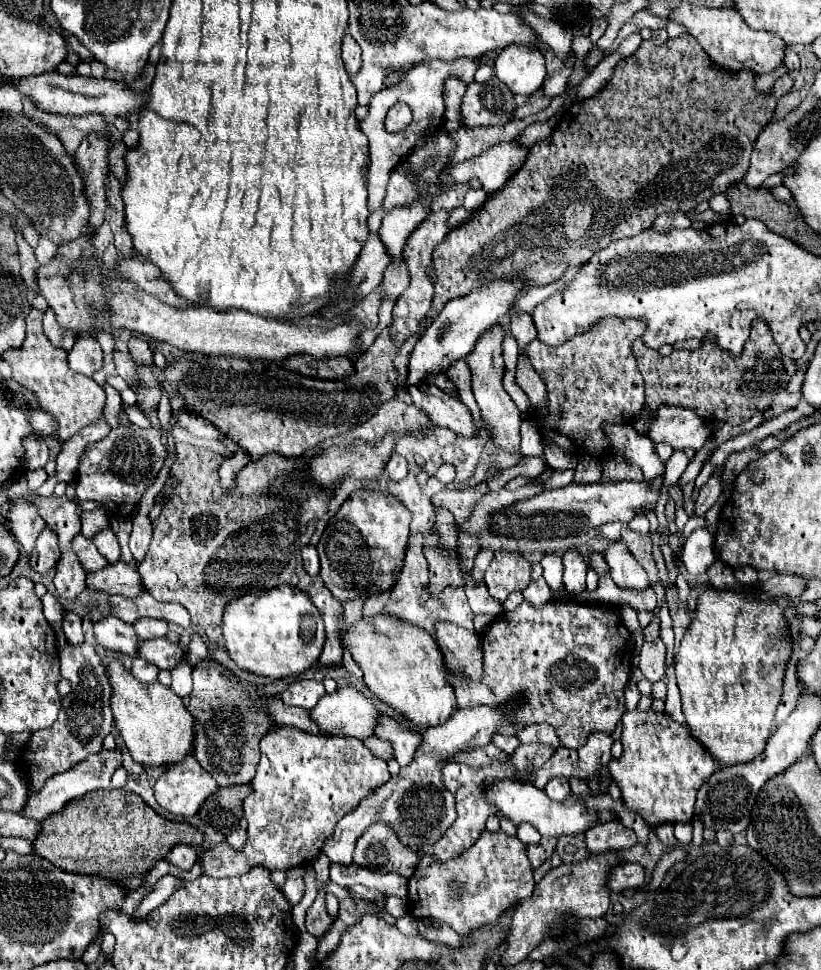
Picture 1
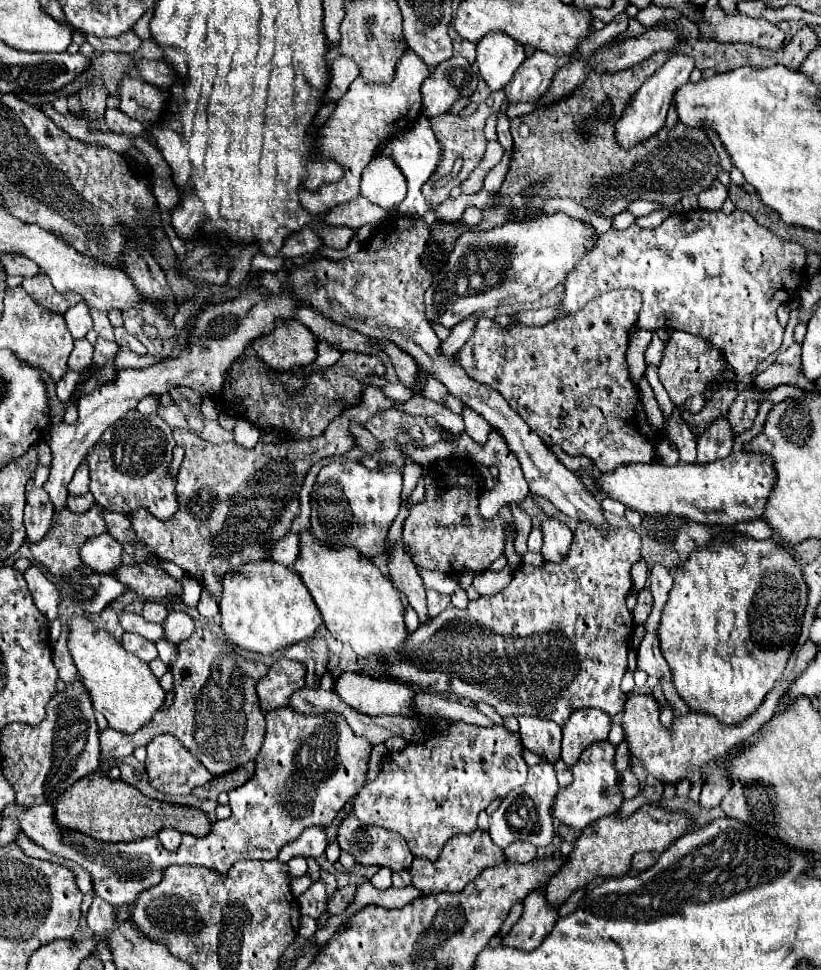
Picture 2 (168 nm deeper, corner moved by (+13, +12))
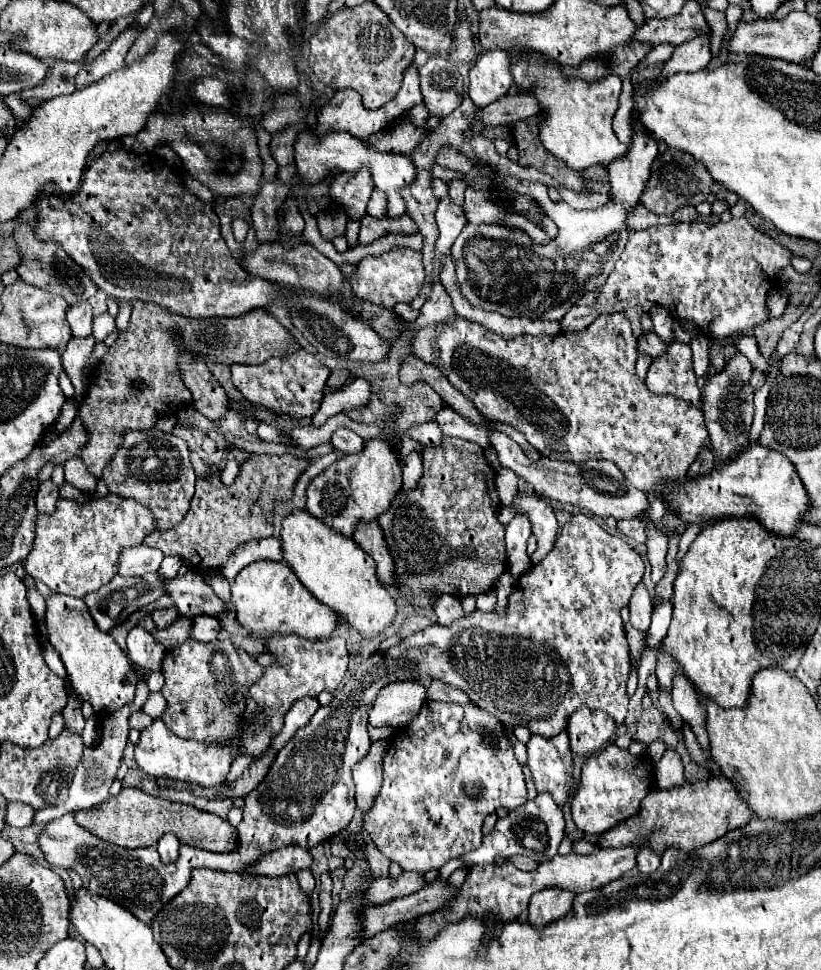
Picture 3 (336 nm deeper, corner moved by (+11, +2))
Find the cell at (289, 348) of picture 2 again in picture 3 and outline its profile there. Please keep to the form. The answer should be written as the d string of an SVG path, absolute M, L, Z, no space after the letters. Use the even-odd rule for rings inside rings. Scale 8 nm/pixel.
M135 300L129 328L119 332L107 356L89 376L87 396L79 416L89 430L89 442L81 448L83 462L99 480L103 466L111 462L115 450L123 444L127 430L151 430L165 414L191 404L191 392L179 376L177 358L181 352L193 352L199 358L209 356L221 364L263 364L273 356L289 356L299 350L297 340L267 310L253 310L239 318L183 318L163 310L157 304ZM131 382L147 382L147 390L131 390Z

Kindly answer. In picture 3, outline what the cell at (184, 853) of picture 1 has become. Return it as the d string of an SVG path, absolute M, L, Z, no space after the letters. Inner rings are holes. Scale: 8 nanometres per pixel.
M165 834L159 840L159 844L157 844L157 850L161 854L161 862L165 862L165 864L175 862L177 860L177 854L179 854L179 846L181 846L181 842L177 840L175 834Z

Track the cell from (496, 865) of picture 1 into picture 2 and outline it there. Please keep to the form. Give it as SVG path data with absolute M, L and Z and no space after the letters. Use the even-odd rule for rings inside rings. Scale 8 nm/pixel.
M475 830L471 834L453 836L453 840L449 840L449 844L445 844L445 848L441 850L441 856L435 862L415 858L409 868L409 874L413 876L411 886L415 886L423 896L437 894L437 892L461 892L485 868L497 866L501 862L505 862L503 848L497 848L493 844L493 840L489 840L487 830Z

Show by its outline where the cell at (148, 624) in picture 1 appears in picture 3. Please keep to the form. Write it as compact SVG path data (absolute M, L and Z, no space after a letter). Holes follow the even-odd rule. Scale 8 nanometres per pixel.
M175 606L167 608L167 610L155 610L151 614L151 618L153 618L153 622L155 622L157 628L167 628L177 618L177 610L175 610Z

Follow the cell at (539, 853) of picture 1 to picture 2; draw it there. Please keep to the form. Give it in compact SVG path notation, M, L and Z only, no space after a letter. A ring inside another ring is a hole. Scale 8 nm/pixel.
M513 844L505 848L503 852L509 862L521 862L521 864L533 862L537 856L537 848L533 848L533 844Z

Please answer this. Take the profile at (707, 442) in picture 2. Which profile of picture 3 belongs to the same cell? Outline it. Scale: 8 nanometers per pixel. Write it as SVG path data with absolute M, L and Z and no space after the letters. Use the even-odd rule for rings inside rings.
M735 354L733 358L725 362L721 372L715 372L703 384L701 410L703 410L705 424L711 436L715 458L719 462L727 460L727 456L733 450L739 450L745 438L749 436L749 428L753 422L753 386L749 384L751 372L753 372L751 362L743 354Z

